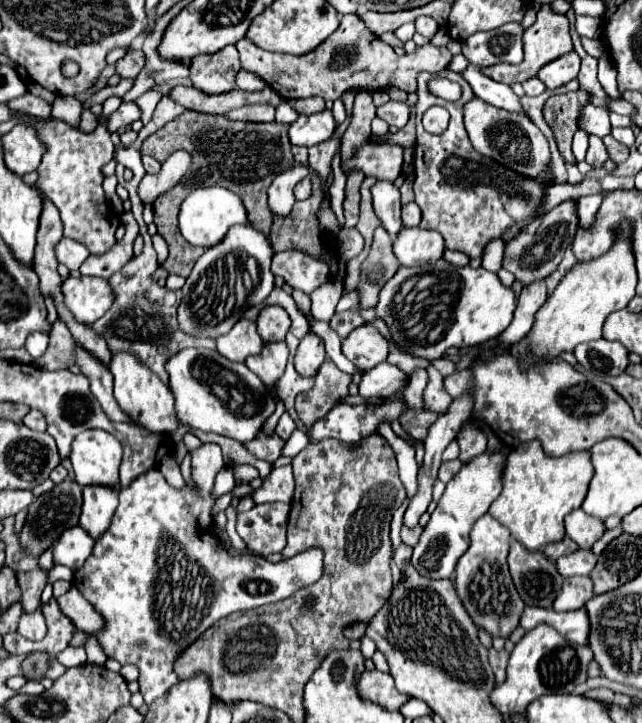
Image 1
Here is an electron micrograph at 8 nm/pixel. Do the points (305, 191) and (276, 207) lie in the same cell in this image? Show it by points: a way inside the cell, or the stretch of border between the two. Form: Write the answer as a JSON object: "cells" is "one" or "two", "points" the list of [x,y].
{"cells":"two","points":[[296,202],[295,195],[293,194],[294,187],[298,183],[300,183],[300,181],[303,181],[306,177],[310,176]]}

